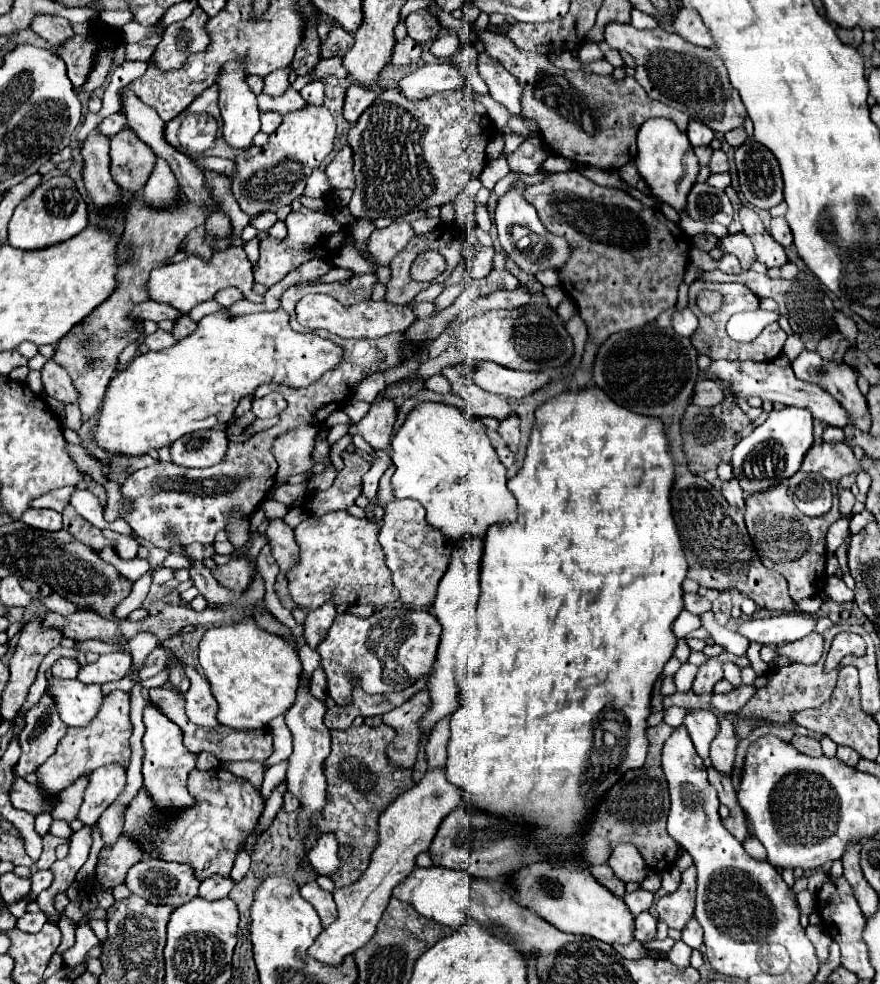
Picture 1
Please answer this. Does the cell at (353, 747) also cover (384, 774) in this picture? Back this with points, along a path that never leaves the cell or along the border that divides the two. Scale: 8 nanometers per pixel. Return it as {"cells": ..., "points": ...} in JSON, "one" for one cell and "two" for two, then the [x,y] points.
{"cells":"one","points":[[362,766]]}

